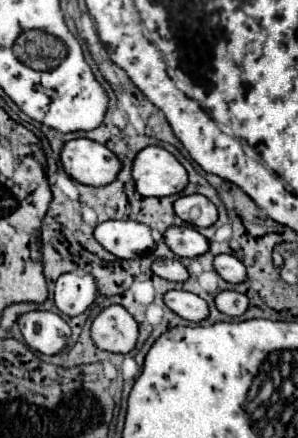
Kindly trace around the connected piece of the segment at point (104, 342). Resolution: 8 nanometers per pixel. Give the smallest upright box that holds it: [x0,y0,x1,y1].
[92,304,138,354]

